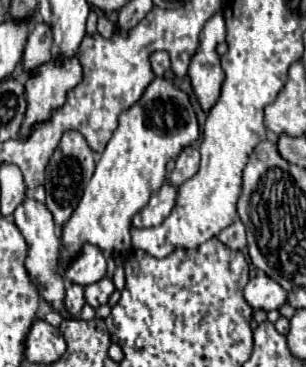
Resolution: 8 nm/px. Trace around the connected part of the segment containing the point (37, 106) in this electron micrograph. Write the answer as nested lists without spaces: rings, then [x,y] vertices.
[[[63,60],[63,66],[55,66],[53,62],[43,64],[37,70],[37,76],[25,82],[29,106],[19,136],[27,136],[31,124],[47,120],[47,116],[63,104],[65,94],[81,82],[81,74],[83,70],[79,60]]]

